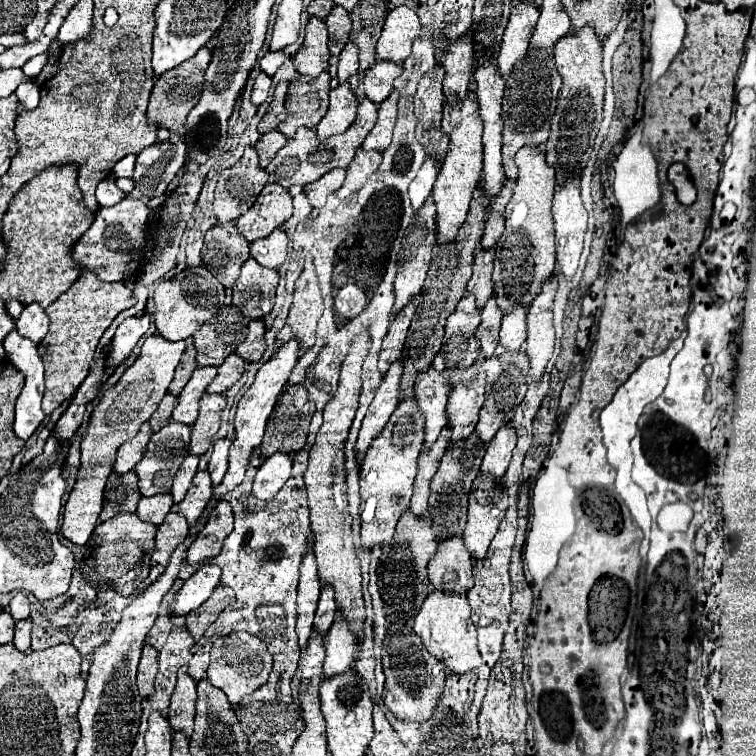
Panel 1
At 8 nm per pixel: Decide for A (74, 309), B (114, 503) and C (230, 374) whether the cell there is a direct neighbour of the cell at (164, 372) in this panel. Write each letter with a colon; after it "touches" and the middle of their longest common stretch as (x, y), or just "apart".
A: apart
B: touches (103, 495)
C: apart

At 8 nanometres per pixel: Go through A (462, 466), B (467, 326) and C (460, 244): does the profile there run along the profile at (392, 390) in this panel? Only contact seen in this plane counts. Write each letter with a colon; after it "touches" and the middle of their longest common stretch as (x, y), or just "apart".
A: apart
B: apart
C: touches (400, 377)

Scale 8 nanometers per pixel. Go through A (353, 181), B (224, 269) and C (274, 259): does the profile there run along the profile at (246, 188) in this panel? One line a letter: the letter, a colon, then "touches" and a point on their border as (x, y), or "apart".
A: apart
B: touches (226, 222)
C: apart

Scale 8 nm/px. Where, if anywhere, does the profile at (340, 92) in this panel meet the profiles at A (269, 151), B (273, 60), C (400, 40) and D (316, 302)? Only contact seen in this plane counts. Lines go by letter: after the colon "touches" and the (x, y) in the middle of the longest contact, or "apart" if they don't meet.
A: apart
B: apart
C: apart
D: apart

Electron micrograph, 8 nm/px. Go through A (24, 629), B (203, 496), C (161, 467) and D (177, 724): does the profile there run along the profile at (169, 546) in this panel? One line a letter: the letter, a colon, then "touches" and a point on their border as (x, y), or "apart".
A: apart
B: touches (182, 514)
C: apart
D: apart

